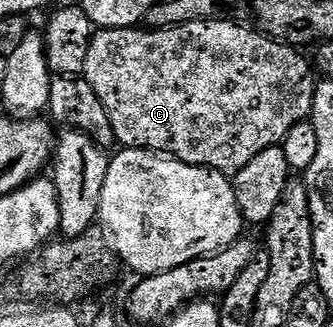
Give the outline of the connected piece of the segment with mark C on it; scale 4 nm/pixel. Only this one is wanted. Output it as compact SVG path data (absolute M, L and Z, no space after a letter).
M214 18L208 22L190 22L180 26L170 26L164 30L150 28L113 28L112 30L96 29L91 36L89 56L85 77L93 84L93 92L101 96L101 104L105 104L105 112L109 112L109 124L113 124L115 141L120 147L128 150L153 150L164 156L178 158L180 162L188 162L194 166L207 166L210 170L219 170L222 174L234 176L253 156L265 152L265 148L278 146L297 124L308 121L313 108L315 95L316 71L302 58L300 51L286 42L268 38L266 34L252 28L250 25L234 20Z

